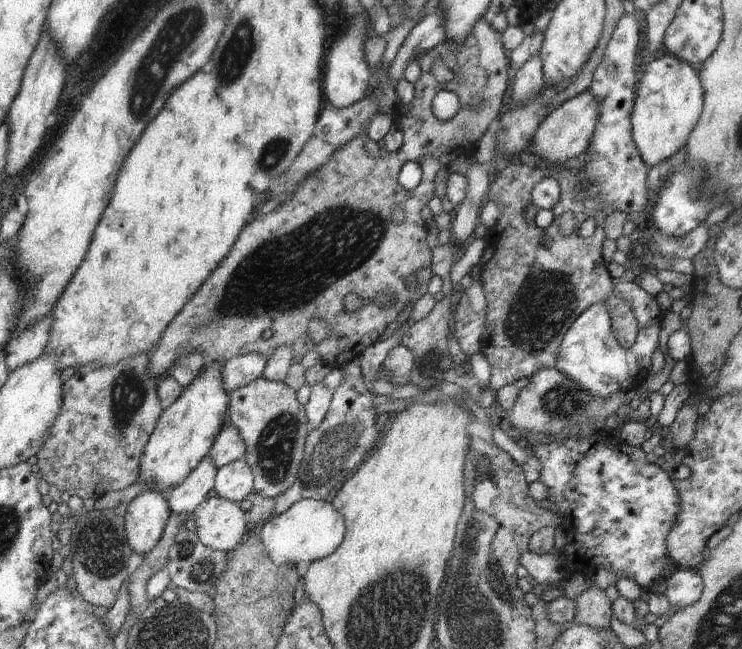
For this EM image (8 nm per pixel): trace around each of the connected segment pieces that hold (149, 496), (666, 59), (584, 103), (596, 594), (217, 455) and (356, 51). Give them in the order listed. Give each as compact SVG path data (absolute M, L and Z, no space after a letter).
M148 490L128 503L123 525L132 552L144 557L152 551L170 518L167 499L158 491Z
M662 52L650 61L643 70L644 74L635 84L636 96L631 114L632 136L640 151L642 160L648 167L656 166L670 160L680 149L684 149L700 118L703 109L703 88L698 74L690 63L679 59L675 55Z
M589 90L580 93L576 97L564 102L553 110L550 110L540 126L533 134L528 151L532 151L537 159L550 163L566 162L569 158L576 158L589 148L589 142L599 115L599 101L593 97Z
M594 583L574 601L574 624L588 625L596 630L610 628L610 620L613 618L611 602L606 593L596 588Z
M236 427L221 429L214 444L207 454L213 460L214 466L219 469L235 460L244 459L246 445Z
M366 9L361 13L352 13L356 16L350 18L346 26L346 34L338 38L330 48L326 56L326 74L322 84L324 101L330 103L334 108L345 109L350 105L357 103L366 96L368 90L368 78L370 78L370 69L366 64L364 57L364 42L369 36L376 35L373 30L373 20L370 18Z

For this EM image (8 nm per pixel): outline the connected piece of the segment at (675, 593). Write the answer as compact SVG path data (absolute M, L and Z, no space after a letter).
M674 568L666 574L664 595L672 611L694 604L703 591L703 582L697 571L686 568Z

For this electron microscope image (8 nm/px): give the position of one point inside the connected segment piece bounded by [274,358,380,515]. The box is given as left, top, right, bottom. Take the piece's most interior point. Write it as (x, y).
(334, 451)

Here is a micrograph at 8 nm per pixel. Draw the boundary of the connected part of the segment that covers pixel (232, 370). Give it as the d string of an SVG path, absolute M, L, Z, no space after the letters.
M250 353L228 360L222 364L221 381L223 389L230 394L233 390L246 387L253 380L259 379L265 369L267 358Z

